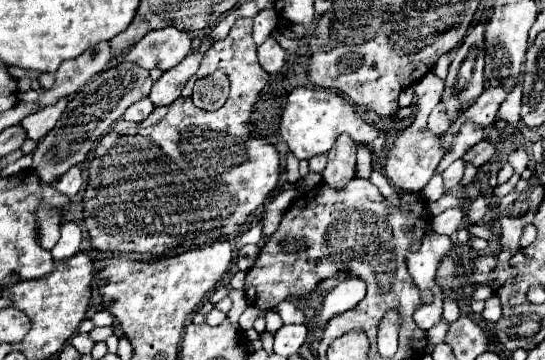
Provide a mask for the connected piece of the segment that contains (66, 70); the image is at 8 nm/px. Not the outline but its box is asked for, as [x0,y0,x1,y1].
[39,41,111,107]

